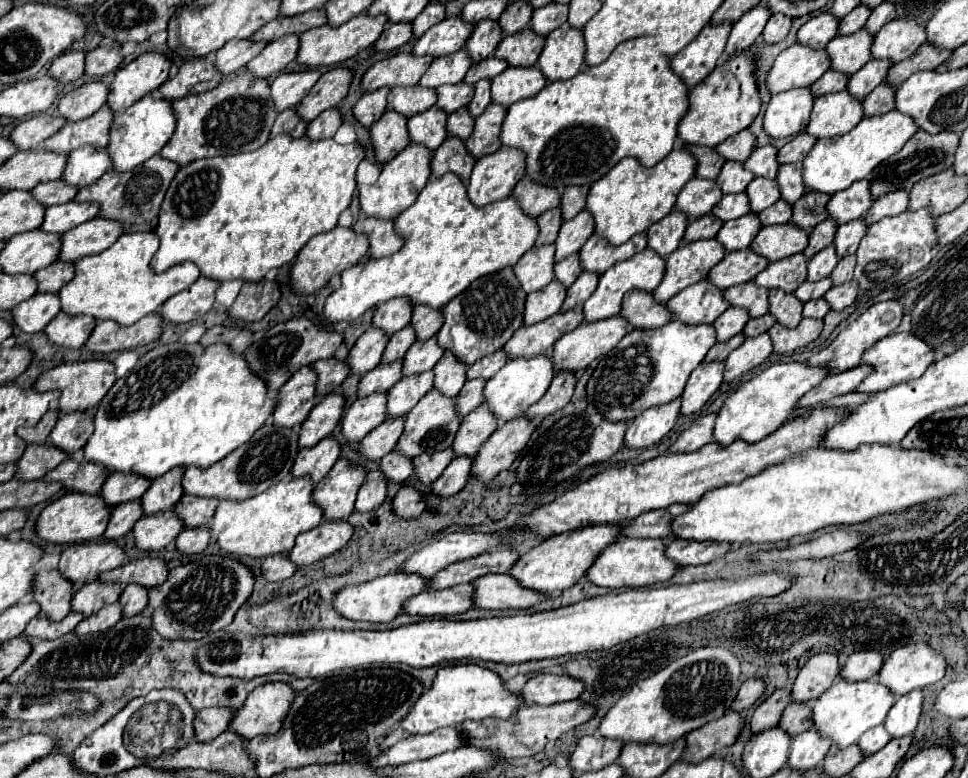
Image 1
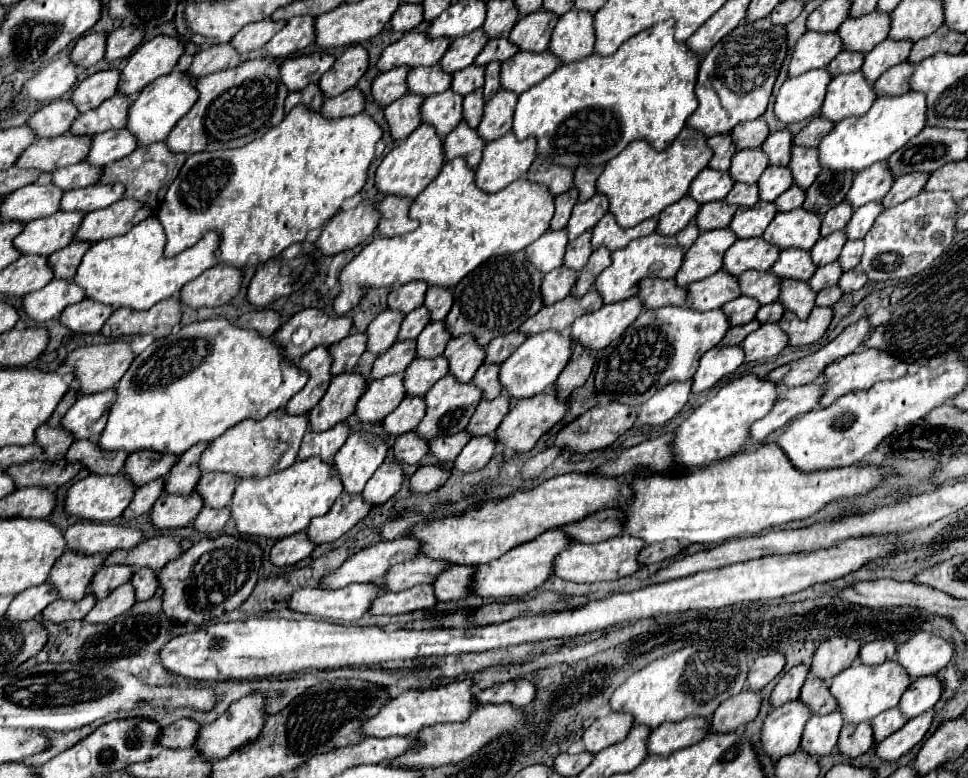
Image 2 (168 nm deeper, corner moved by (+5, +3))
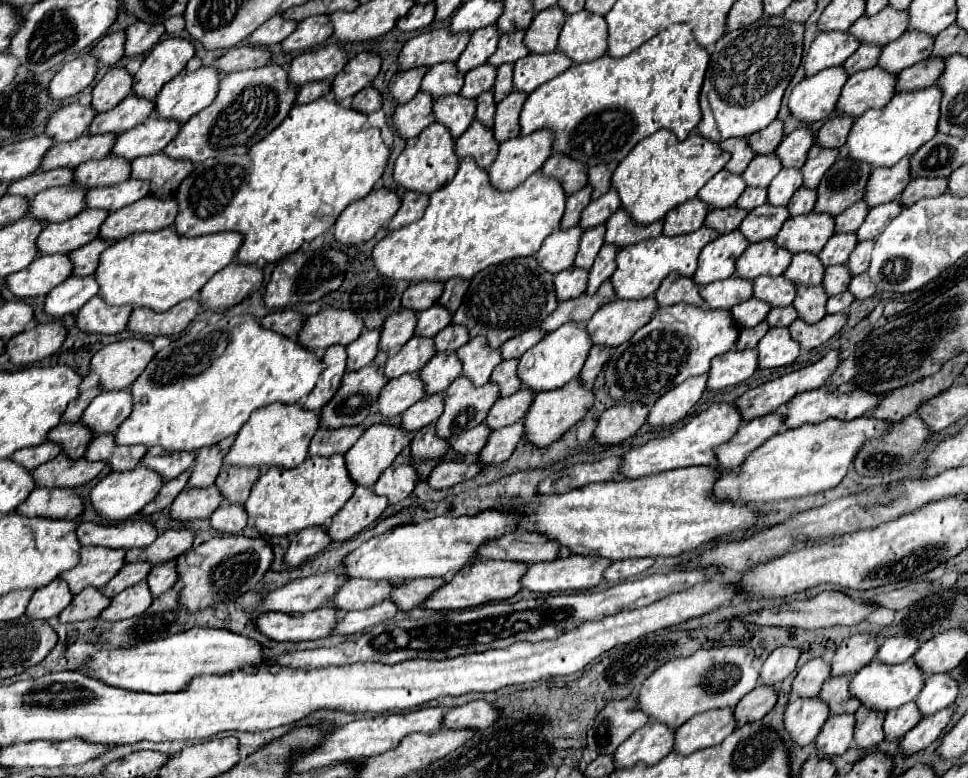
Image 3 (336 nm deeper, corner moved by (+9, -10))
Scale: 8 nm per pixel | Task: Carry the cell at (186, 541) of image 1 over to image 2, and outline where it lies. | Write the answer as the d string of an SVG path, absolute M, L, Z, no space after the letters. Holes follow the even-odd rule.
M202 508L200 514L198 514L198 518L194 520L194 530L204 532L204 534L220 532L228 520L230 520L230 512L228 512L228 508L224 508L224 510Z

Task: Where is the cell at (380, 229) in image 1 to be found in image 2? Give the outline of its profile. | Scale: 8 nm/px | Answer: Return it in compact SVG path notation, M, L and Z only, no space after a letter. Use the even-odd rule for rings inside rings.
M384 198L376 206L376 210L380 212L378 236L402 236L418 226L416 220L408 218L410 202L412 200L408 198Z

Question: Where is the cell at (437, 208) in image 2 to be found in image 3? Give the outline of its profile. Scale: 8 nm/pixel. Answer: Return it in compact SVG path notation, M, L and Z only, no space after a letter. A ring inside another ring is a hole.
M472 157L462 159L456 177L446 183L442 189L430 195L430 205L422 219L400 227L398 231L388 233L372 251L374 265L378 273L392 279L406 279L406 281L446 281L450 277L472 279L482 269L502 263L514 257L528 257L536 255L542 241L560 225L560 219L566 209L566 193L562 185L554 179L544 175L542 171L532 173L522 185L512 191L498 191L492 187L488 173L478 167Z

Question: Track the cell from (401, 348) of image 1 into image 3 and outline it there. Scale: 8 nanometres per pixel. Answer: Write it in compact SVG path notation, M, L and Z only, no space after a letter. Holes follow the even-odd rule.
M432 305L430 309L420 313L418 325L416 325L416 335L434 337L438 331L448 327L450 323L452 323L452 313L448 313L448 309L444 309L442 305Z

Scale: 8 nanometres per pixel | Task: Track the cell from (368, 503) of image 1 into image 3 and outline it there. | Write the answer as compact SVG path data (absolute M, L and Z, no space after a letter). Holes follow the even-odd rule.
M396 463L388 467L374 485L374 493L388 497L390 505L406 499L418 481L416 467L410 463Z

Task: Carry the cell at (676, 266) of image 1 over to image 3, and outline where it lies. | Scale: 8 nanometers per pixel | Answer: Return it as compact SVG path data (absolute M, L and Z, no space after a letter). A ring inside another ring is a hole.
M736 229L732 233L720 235L712 243L704 247L698 259L698 271L694 273L694 281L704 287L718 279L728 279L736 271L736 259L748 247L748 239Z

